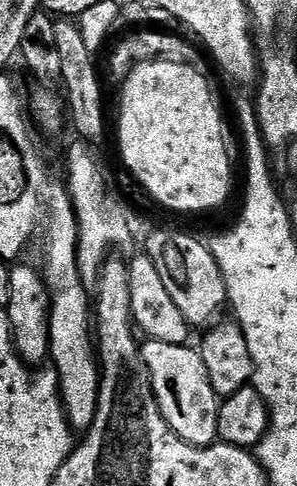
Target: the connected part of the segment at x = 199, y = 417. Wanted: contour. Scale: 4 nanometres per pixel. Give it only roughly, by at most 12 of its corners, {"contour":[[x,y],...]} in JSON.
{"contour":[[147,340],[162,418],[190,445],[219,440],[201,352]]}

